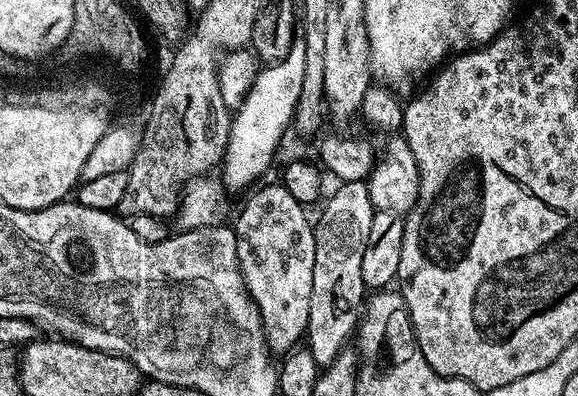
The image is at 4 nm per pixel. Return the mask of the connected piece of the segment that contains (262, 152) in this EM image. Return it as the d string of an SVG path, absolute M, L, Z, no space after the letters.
M298 24L290 52L282 61L265 65L257 71L250 92L233 113L230 140L227 141L227 151L220 165L220 179L227 191L233 192L248 187L275 161L284 131L289 129L295 119L305 72L305 28Z

